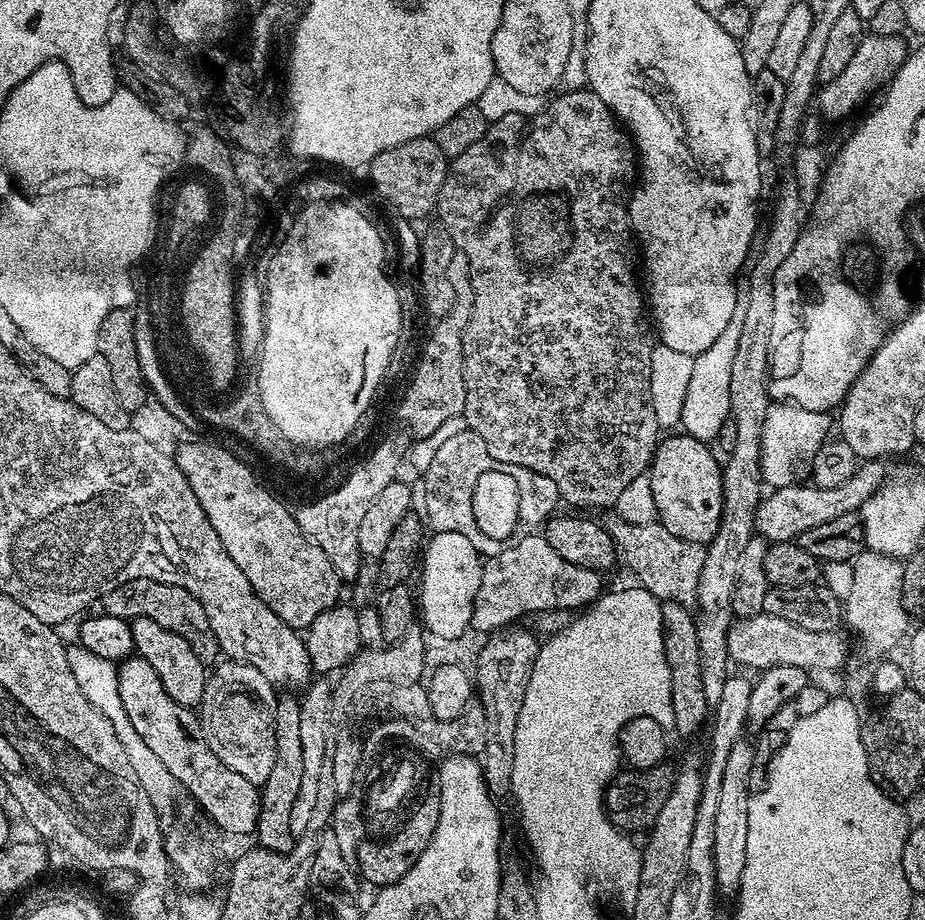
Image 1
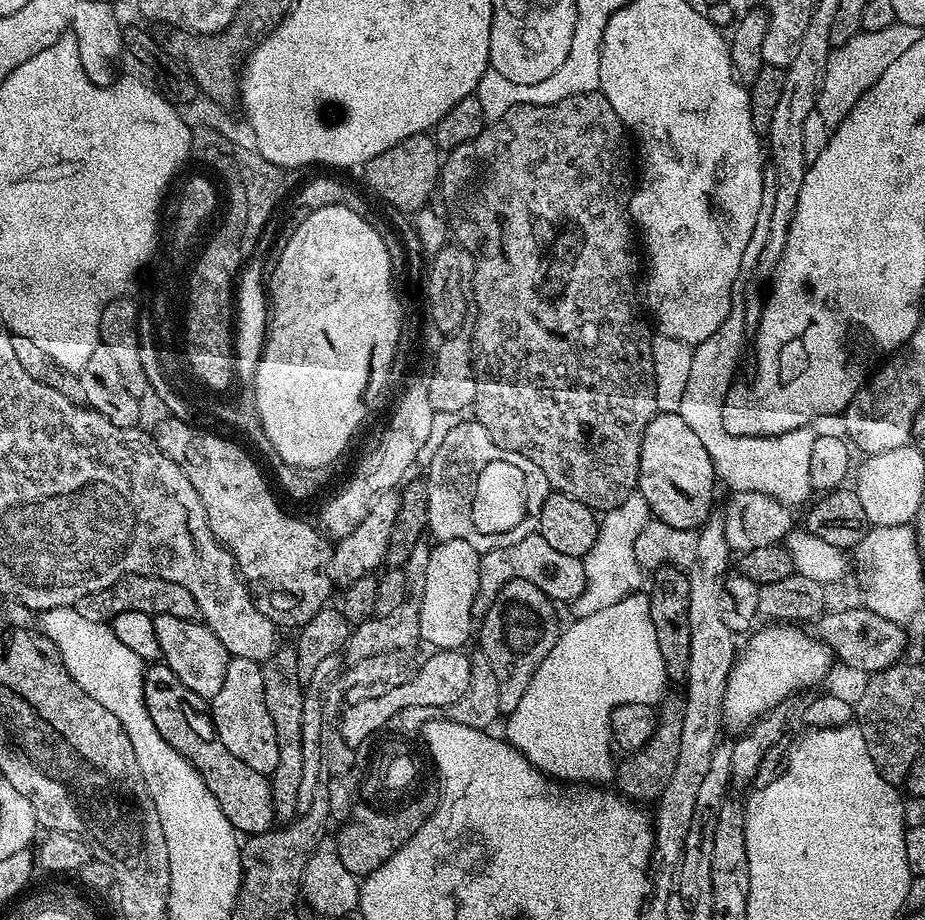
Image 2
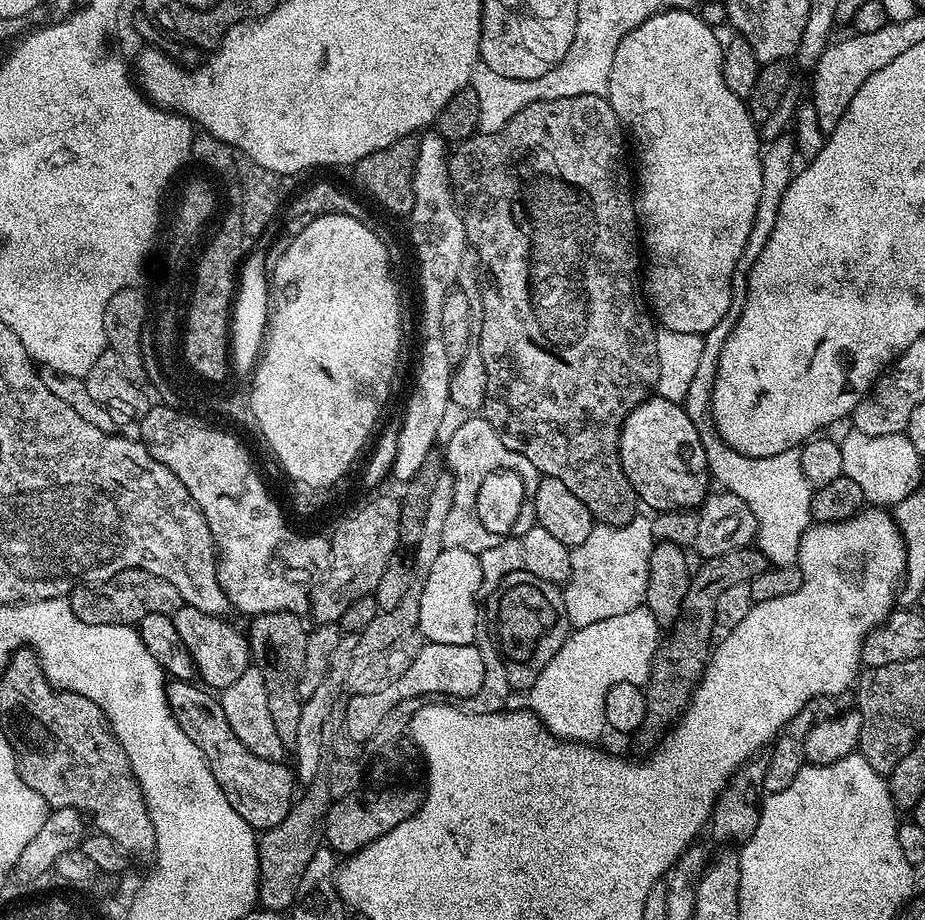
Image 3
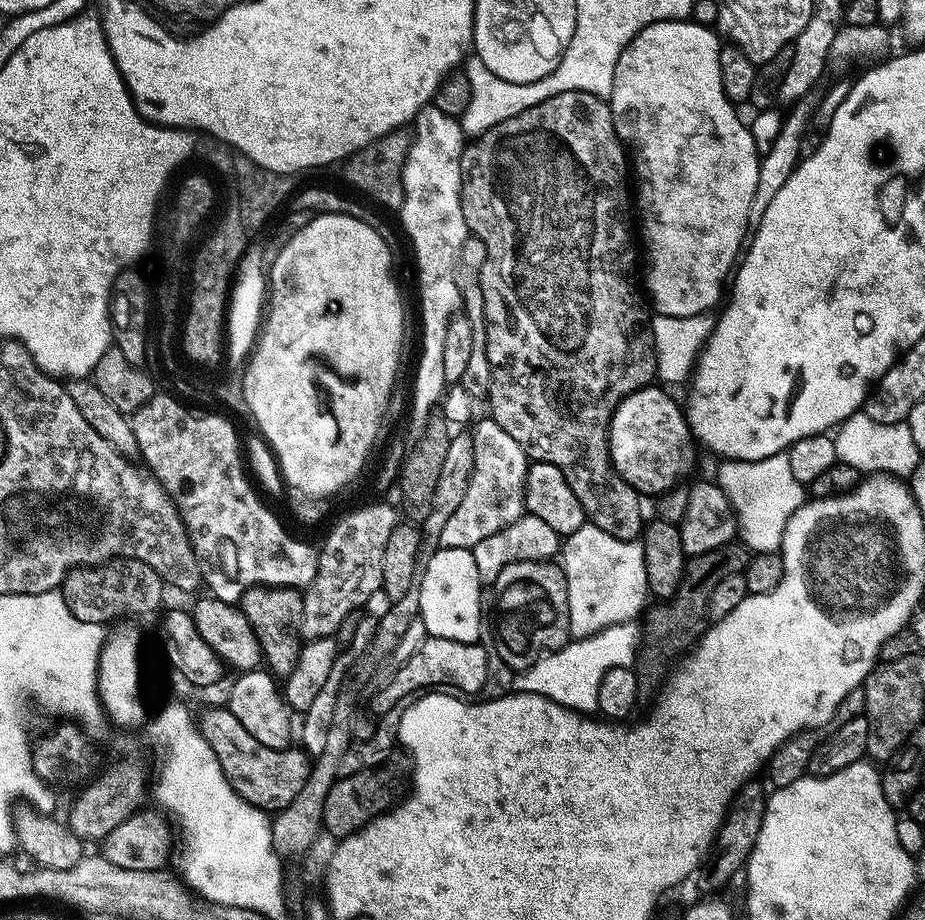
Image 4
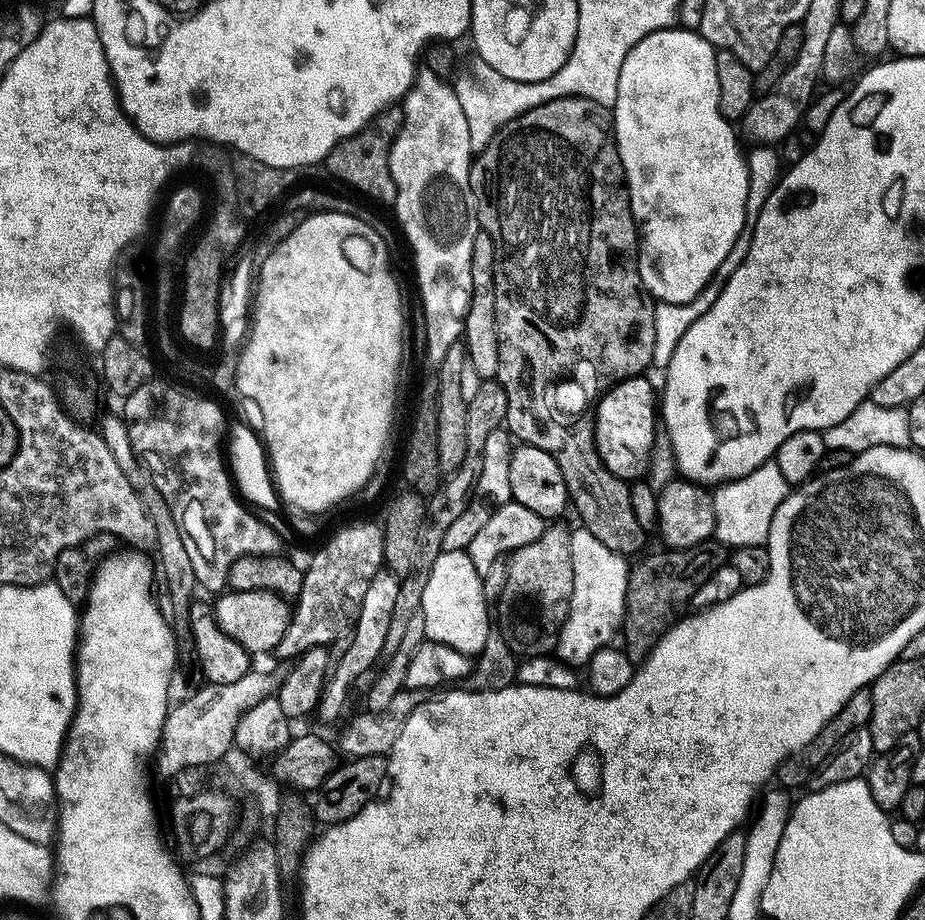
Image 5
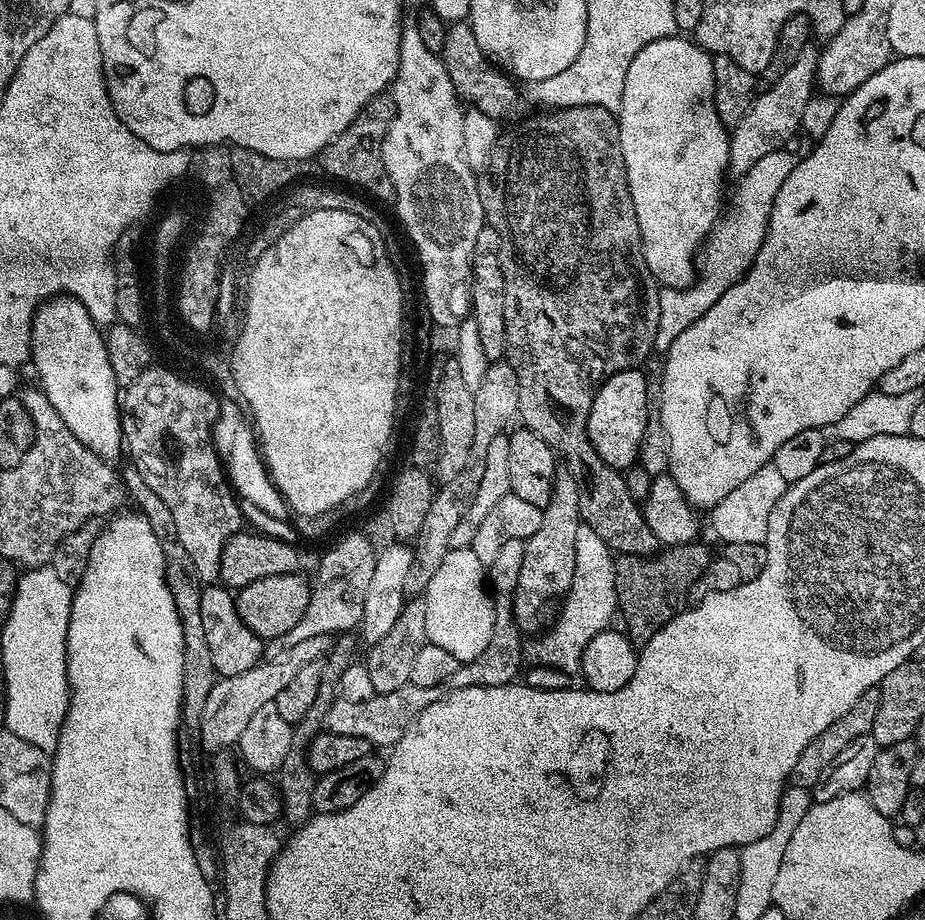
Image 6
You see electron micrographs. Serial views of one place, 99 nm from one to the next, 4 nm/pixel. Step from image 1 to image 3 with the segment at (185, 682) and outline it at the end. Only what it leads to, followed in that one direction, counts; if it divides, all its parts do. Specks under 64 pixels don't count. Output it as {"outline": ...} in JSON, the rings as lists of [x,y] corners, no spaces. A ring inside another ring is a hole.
{"outline":[[[181,603],[179,610],[172,613],[171,617],[178,638],[182,638],[186,650],[192,655],[195,671],[201,676],[199,679],[209,689],[223,690],[242,678],[242,674],[250,667],[248,637],[231,624],[231,619],[194,610],[194,606],[186,603]]]}

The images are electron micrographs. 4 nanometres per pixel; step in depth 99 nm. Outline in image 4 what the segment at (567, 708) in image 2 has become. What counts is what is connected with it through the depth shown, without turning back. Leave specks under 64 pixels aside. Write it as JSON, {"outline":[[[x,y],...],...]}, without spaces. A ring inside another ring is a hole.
{"outline":[[[635,623],[615,624],[594,636],[569,639],[556,652],[540,656],[528,668],[513,675],[512,692],[533,692],[550,698],[575,712],[595,713],[598,709],[598,686],[606,670],[632,668],[638,655],[638,628]]]}

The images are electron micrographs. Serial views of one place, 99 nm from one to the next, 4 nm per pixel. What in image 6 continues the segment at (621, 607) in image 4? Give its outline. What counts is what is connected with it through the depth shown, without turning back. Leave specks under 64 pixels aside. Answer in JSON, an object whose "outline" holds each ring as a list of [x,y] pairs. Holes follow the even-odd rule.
{"outline":[[[581,526],[578,542],[574,542],[574,576],[568,593],[563,597],[562,607],[554,623],[539,637],[532,648],[533,661],[549,664],[551,668],[576,670],[580,667],[580,656],[584,647],[599,632],[605,631],[617,615],[616,565],[611,548],[594,534],[594,530]]]}

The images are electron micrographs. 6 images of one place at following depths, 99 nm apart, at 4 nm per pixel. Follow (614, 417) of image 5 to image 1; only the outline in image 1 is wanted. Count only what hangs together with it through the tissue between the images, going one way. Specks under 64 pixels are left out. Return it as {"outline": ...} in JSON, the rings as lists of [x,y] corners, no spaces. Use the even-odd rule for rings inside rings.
{"outline":[[[668,434],[657,443],[656,451],[652,453],[652,463],[649,464],[647,476],[650,478],[650,491],[654,493],[654,506],[656,507],[656,515],[658,523],[666,530],[670,530],[670,534],[674,534],[674,538],[682,538],[686,542],[698,543],[707,546],[714,538],[714,534],[718,534],[718,526],[720,525],[720,515],[722,514],[722,464],[716,456],[711,452],[709,445],[703,440],[694,438],[687,434],[679,434],[680,436],[672,436],[676,434]]]}

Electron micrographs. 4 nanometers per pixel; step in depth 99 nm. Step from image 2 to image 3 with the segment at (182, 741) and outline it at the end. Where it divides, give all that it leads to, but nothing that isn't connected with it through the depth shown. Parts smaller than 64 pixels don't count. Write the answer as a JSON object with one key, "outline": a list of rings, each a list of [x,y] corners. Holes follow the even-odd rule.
{"outline":[[[169,679],[166,684],[166,707],[172,719],[204,755],[230,806],[234,806],[234,810],[238,810],[238,814],[242,814],[242,818],[254,830],[276,828],[291,810],[298,792],[293,769],[278,760],[258,758],[258,754],[248,750],[238,740],[238,734],[230,730],[230,722],[226,722],[219,699],[199,683]]]}

